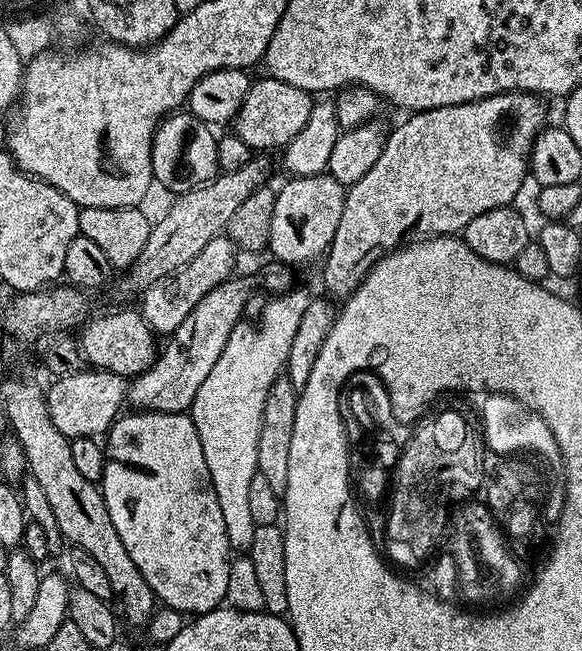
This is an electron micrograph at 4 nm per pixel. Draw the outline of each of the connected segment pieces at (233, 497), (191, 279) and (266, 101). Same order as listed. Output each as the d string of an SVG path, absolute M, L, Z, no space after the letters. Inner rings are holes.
M272 298L260 312L252 344L256 348L229 346L222 350L216 368L210 370L206 382L198 386L190 415L202 441L202 455L206 458L206 470L210 470L210 482L214 482L214 494L218 494L218 507L226 525L228 547L232 550L248 550L253 541L256 523L250 515L250 482L258 466L258 430L262 430L262 408L270 386L285 371L290 342L302 318L304 304L295 304L288 298Z
M227 235L215 236L202 249L202 254L198 254L198 258L186 262L186 266L182 266L174 274L149 284L142 292L144 296L142 315L146 323L157 333L175 334L178 326L186 322L190 310L194 310L194 306L198 306L198 302L202 302L202 298L206 298L210 290L214 290L214 286L218 286L233 275L232 267L236 264L236 252L238 253L237 245L233 244Z
M267 78L257 79L250 86L238 110L234 121L234 135L242 138L242 142L246 142L246 146L254 150L283 149L284 145L289 144L294 138L294 134L298 134L298 130L306 126L313 103L313 93L298 90L298 86L290 86L286 82Z

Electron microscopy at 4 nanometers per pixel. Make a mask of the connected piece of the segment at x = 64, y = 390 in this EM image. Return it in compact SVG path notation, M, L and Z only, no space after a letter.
M81 370L57 377L51 382L45 393L47 408L55 426L71 440L105 435L119 417L121 406L127 401L129 381L127 377L113 372Z

